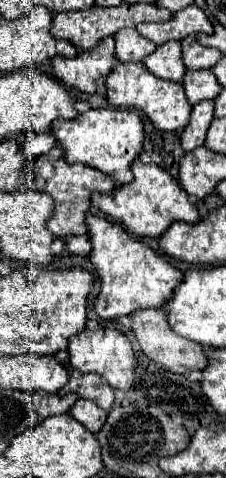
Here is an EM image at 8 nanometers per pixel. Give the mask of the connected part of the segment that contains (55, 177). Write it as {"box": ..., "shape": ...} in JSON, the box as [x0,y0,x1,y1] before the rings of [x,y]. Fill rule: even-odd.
{"box":[29,147,117,239],"shape":[[[55,147],[51,153],[33,159],[29,171],[33,175],[31,187],[35,187],[41,193],[49,193],[55,199],[55,217],[47,223],[47,229],[51,229],[51,233],[59,239],[65,239],[65,235],[87,235],[85,215],[91,211],[91,195],[111,193],[117,187],[109,175],[89,165],[67,163],[65,151],[61,147]]]}

